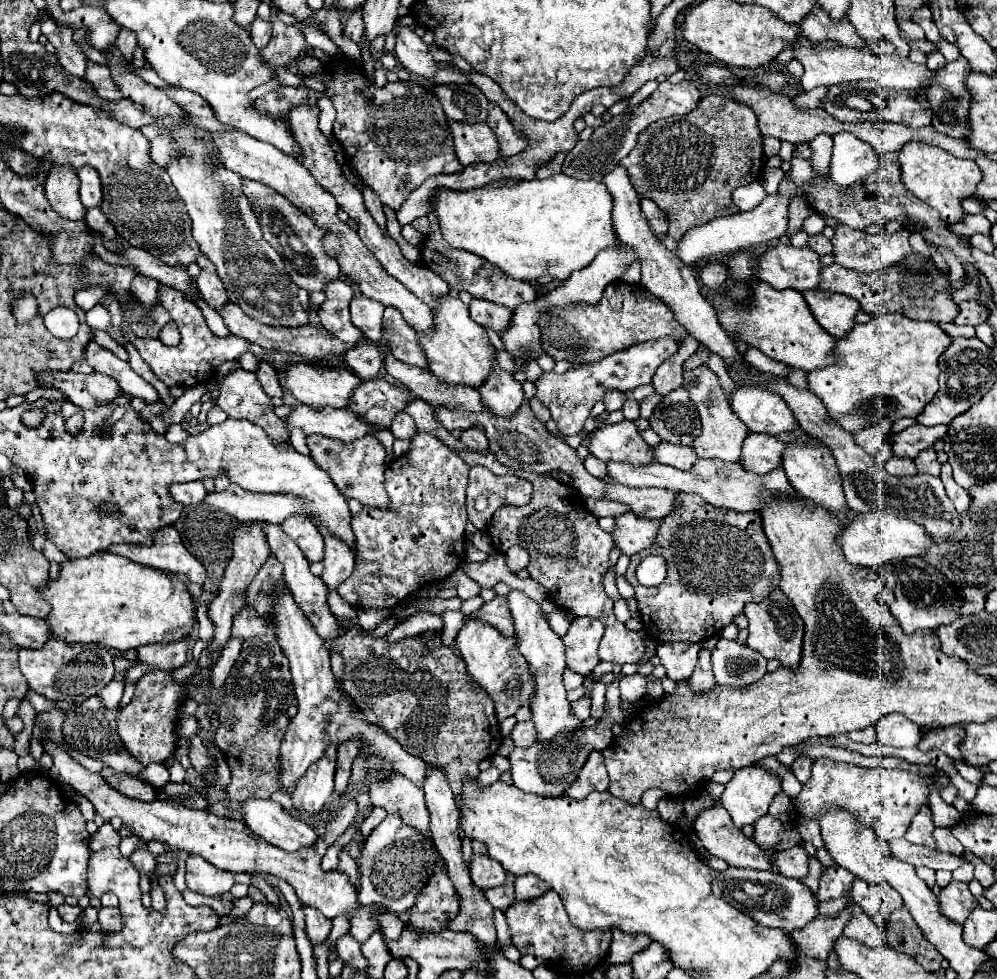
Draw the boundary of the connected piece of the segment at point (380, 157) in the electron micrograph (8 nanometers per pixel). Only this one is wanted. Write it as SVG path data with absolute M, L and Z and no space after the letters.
M304 56L300 62L298 62L298 68L300 68L300 72L304 74L304 76L314 76L314 74L318 74L318 76L322 76L322 82L326 84L326 92L324 94L328 94L328 98L332 100L332 104L334 104L334 108L336 108L336 120L334 120L334 136L336 136L336 140L340 142L340 146L344 148L344 154L346 154L346 158L348 158L348 162L350 162L350 166L352 166L352 170L354 170L358 178L362 180L362 184L364 186L368 186L368 188L372 188L376 194L378 194L378 198L380 198L380 202L384 206L388 206L397 212L405 201L406 197L410 195L410 193L426 178L430 178L430 176L436 176L436 174L460 174L462 170L464 170L464 166L458 162L458 158L456 158L456 154L454 154L454 144L452 144L452 134L450 134L450 128L448 128L448 122L446 122L446 116L444 116L444 112L442 112L442 108L440 108L440 104L438 104L438 100L436 100L436 96L434 96L434 92L430 90L430 82L428 82L428 86L424 86L422 82L418 82L418 80L408 80L408 82L388 82L384 88L376 88L376 86L368 86L368 82L366 82L366 78L358 72L358 66L354 66L354 64L350 64L350 68L348 68L348 72L344 70L344 68L324 68L324 64L320 62L320 60L316 60L316 58L312 58L312 56Z

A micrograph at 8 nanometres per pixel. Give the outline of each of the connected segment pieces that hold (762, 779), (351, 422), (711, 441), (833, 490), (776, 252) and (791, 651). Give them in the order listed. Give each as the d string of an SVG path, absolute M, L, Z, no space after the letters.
M752 764L748 768L740 768L734 772L734 778L726 784L722 794L722 806L728 810L730 818L738 828L746 824L754 824L760 816L764 816L780 788L780 776Z
M306 404L292 406L290 414L282 418L288 432L300 428L306 436L324 434L334 440L352 442L370 434L370 428L364 420L356 418L350 410L334 410L334 408L312 408Z
M700 364L692 370L684 370L682 386L690 392L692 402L696 404L702 420L702 434L694 440L692 448L700 458L720 458L720 460L738 460L742 452L742 442L748 436L748 428L736 414L732 414L730 404L724 396L724 390L718 382L718 376L708 368L708 364Z
M792 442L784 452L782 468L790 480L790 486L804 498L814 500L816 504L826 506L830 512L836 512L836 514L848 510L844 490L842 490L842 478L840 478L836 460L832 458L832 452L828 448L824 446L812 448L812 446L802 446L800 442Z
M778 244L760 256L758 278L776 290L794 288L798 292L820 286L820 254L804 248Z
M772 592L770 598L762 600L760 604L746 604L744 614L750 622L748 626L748 640L746 646L758 650L766 660L778 660L786 668L794 668L800 664L802 658L802 636L804 636L804 622L796 614L792 602L780 592Z

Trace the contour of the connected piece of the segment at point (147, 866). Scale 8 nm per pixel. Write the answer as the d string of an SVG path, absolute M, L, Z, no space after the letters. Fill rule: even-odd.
M140 842L140 846L138 846L138 850L130 856L130 862L144 874L144 876L148 876L148 874L152 874L152 870L156 868L156 858L148 852L148 846L146 846L146 842Z

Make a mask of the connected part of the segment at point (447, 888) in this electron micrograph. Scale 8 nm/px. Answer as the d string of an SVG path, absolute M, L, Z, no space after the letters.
M440 862L434 868L434 876L418 894L416 904L410 908L408 926L414 930L444 930L458 914L458 896Z

